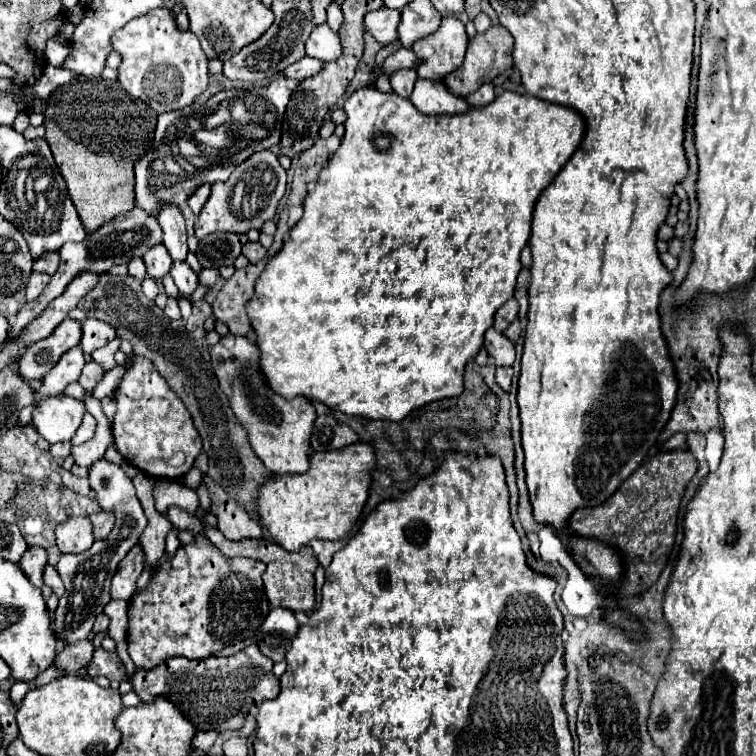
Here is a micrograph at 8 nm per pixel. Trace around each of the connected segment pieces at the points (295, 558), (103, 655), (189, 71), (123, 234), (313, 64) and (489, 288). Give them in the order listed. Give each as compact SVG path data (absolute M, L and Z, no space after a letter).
M204 529L204 535L212 539L212 543L228 557L252 557L262 563L266 563L266 571L262 575L264 579L264 591L272 607L286 607L290 611L304 611L310 613L316 605L314 595L314 571L318 567L318 561L312 553L312 547L302 547L300 551L286 551L280 545L268 541L268 539L244 539L244 541L230 541L224 539L224 535L218 529Z
M250 645L232 657L212 657L202 661L172 657L154 669L136 669L134 677L130 677L116 651L104 651L98 647L88 665L88 677L104 675L110 681L130 681L142 703L152 703L156 697L164 697L190 719L196 731L222 733L226 729L242 729L244 719L254 705L278 695L280 683L272 673L272 665L272 659L264 657L256 645Z
M154 9L144 17L132 19L126 27L114 33L112 37L112 47L122 55L122 65L118 67L118 81L120 85L136 99L142 99L148 103L156 113L162 111L176 111L194 101L206 85L208 85L208 57L204 55L200 41L192 31L180 31L174 21L174 13L170 9Z
M134 207L130 213L124 213L124 215L118 215L116 219L104 223L100 229L96 229L94 233L88 235L88 239L84 239L82 243L64 243L64 247L60 249L60 267L56 271L56 275L52 275L48 287L44 289L44 293L26 303L18 313L16 313L16 319L14 319L14 325L10 329L10 341L16 341L20 337L20 333L34 321L38 319L38 315L44 313L44 309L48 307L48 303L52 303L64 289L66 285L76 277L80 275L82 271L92 271L92 273L104 273L108 271L112 265L118 265L118 263L128 263L132 257L142 257L150 247L154 247L156 243L162 241L162 229L158 225L158 221L154 217L148 217L142 209Z
M304 57L298 63L288 65L286 71L284 71L284 75L290 77L290 79L296 79L296 81L302 81L302 79L308 79L312 75L318 75L320 73L320 67L324 67L324 63L320 59Z
M366 85L348 97L344 111L348 119L344 123L346 133L342 145L332 153L328 167L322 169L314 191L306 195L304 217L292 229L292 239L268 261L264 273L256 281L256 295L248 305L248 317L262 351L262 373L276 393L288 399L304 395L314 401L322 401L324 393L324 405L330 409L338 407L338 411L346 415L400 421L412 409L444 397L458 397L464 391L462 375L466 361L480 351L484 333L492 327L494 313L512 299L516 277L522 269L520 253L530 239L534 203L578 149L584 139L586 123L582 115L570 107L548 103L532 95L518 95L514 91L504 91L490 105L470 107L466 113L424 115L408 99Z

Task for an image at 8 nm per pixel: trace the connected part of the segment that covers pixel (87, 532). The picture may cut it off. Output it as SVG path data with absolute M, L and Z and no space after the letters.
M70 517L56 527L56 543L62 553L80 553L92 547L92 523L88 517Z

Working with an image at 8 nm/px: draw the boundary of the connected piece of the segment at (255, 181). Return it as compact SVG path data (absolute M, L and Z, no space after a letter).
M260 151L240 163L228 181L214 183L212 195L206 201L204 209L200 211L194 235L204 239L216 231L230 231L230 233L248 233L250 229L260 229L266 221L274 219L280 199L286 193L286 169L280 165L274 151Z

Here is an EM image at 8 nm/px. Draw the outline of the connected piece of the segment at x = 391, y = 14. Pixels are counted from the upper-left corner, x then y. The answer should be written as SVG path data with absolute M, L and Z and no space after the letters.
M378 9L378 11L372 11L364 17L364 23L366 23L366 29L376 37L378 43L382 45L388 45L388 43L394 43L398 39L398 25L400 25L400 11L394 11L394 9Z

